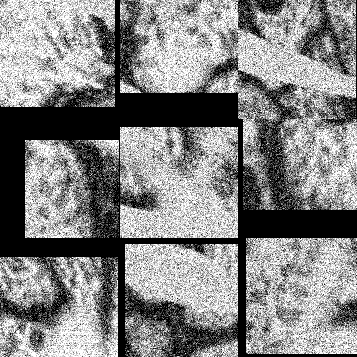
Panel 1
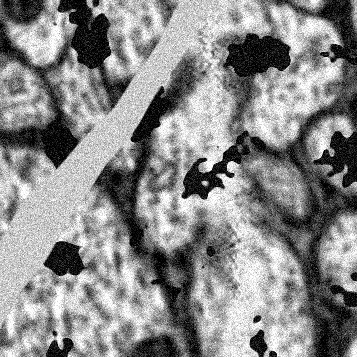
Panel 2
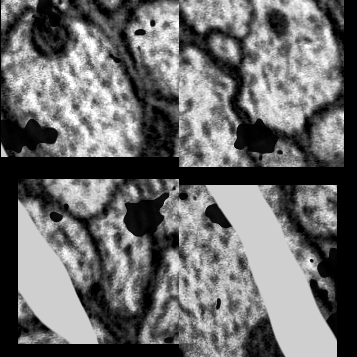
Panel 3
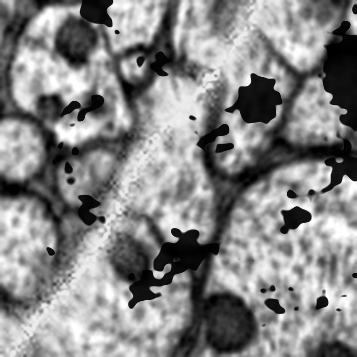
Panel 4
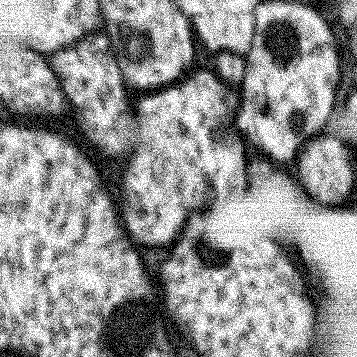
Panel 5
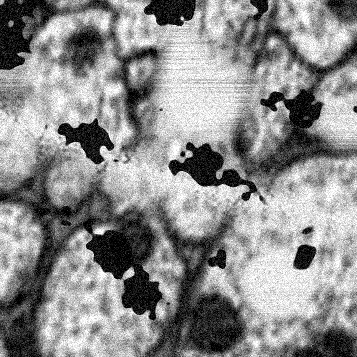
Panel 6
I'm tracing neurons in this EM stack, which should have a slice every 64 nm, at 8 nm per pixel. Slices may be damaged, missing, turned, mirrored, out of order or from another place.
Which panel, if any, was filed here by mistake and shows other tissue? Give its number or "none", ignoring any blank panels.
none

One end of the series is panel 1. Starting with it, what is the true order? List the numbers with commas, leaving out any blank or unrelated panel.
1, 2, 3, 6, 5, 4

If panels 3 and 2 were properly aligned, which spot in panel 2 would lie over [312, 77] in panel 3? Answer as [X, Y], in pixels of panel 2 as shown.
[315, 88]

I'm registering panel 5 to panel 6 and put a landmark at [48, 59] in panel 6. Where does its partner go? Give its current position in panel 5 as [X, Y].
[312, 54]

